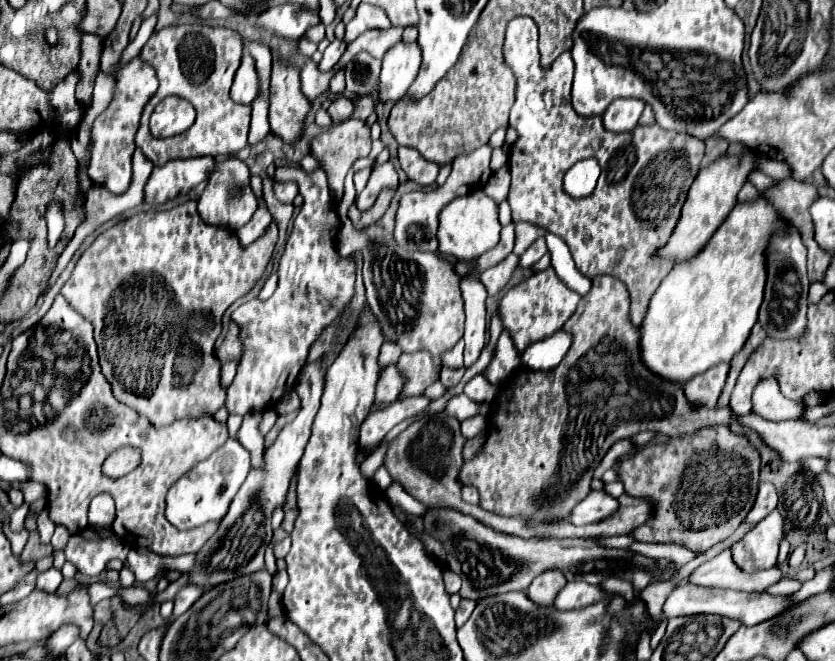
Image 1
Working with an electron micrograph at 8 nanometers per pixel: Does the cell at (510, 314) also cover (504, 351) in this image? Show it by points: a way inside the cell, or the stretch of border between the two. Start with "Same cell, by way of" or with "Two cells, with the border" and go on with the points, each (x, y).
Two cells, with the border (504, 331), (508, 331), (509, 338), (512, 339), (513, 346), (516, 347), (517, 354), (521, 354)

